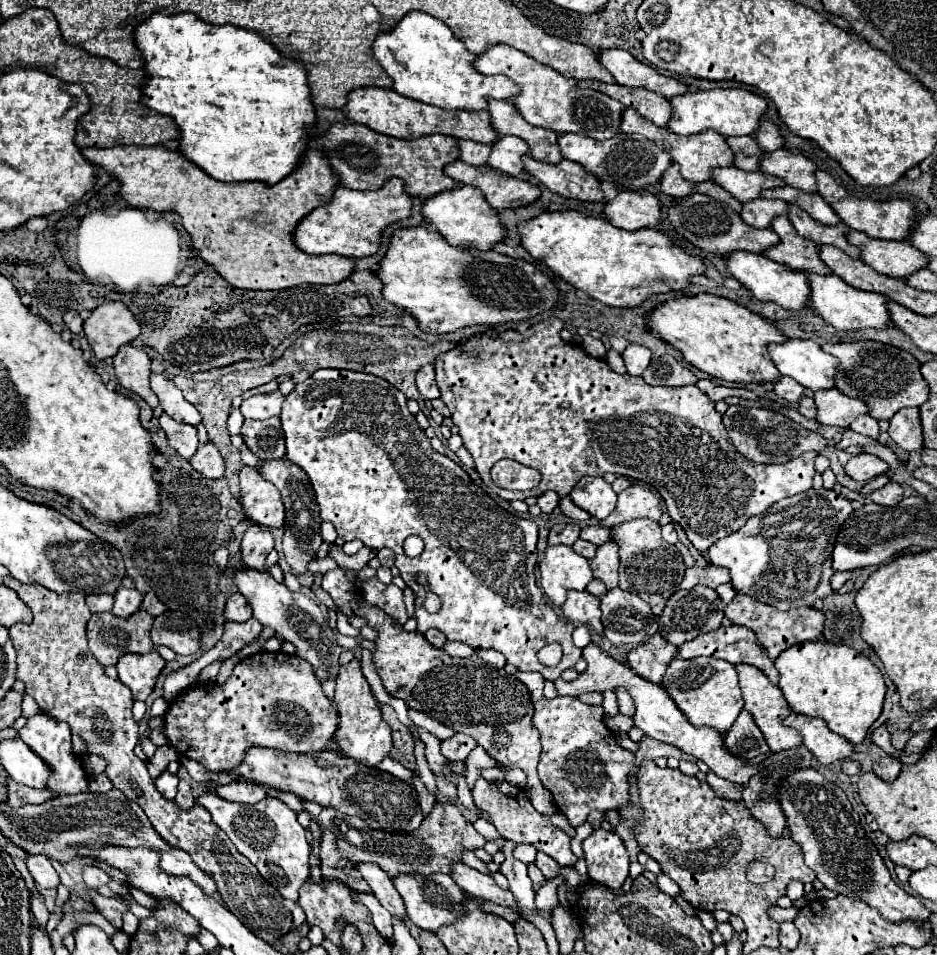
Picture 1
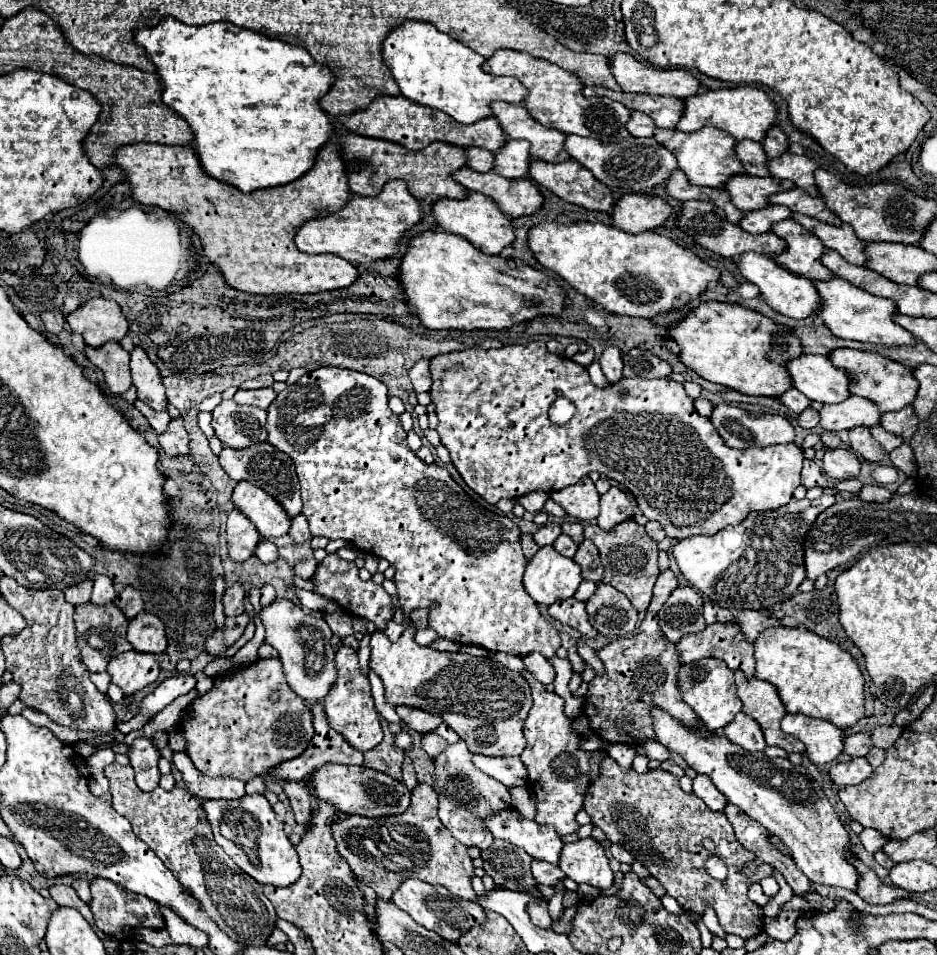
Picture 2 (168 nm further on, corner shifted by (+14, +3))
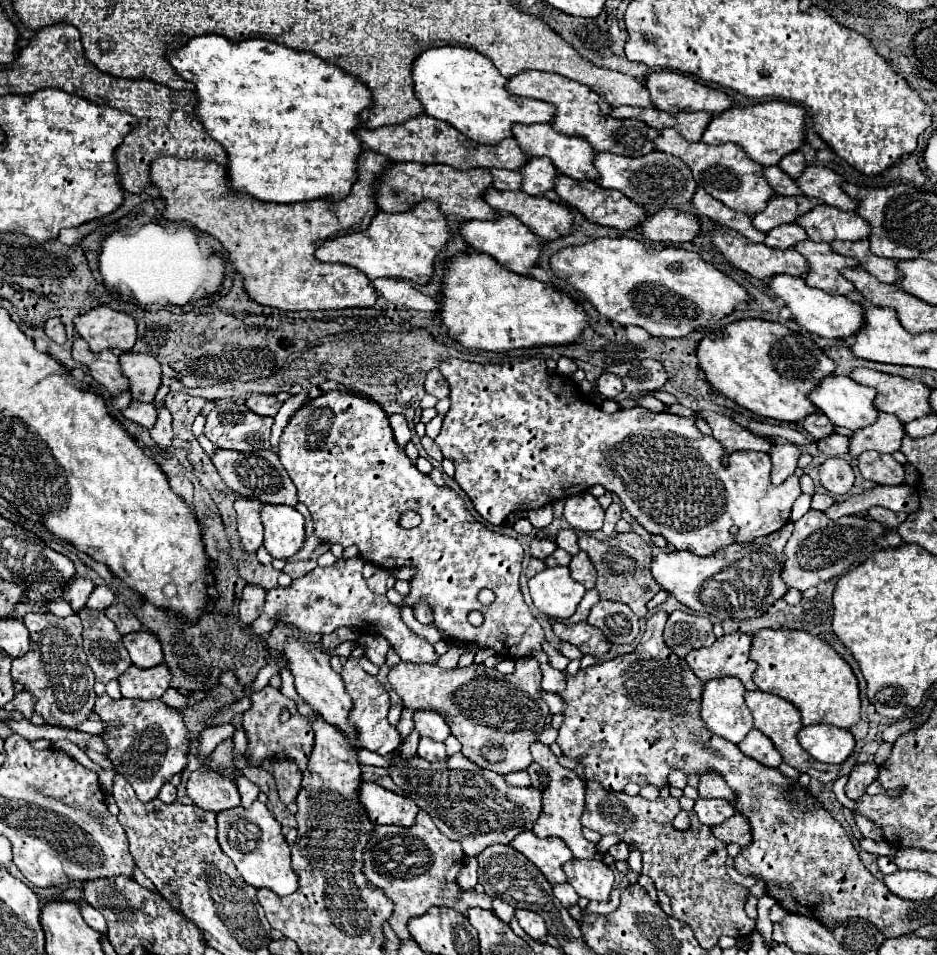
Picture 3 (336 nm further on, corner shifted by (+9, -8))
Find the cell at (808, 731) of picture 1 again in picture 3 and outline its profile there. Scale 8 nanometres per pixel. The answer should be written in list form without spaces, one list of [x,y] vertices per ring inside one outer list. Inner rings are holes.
[[[830,724],[802,726],[798,732],[798,742],[812,758],[826,764],[842,764],[856,748],[856,740],[850,730]]]

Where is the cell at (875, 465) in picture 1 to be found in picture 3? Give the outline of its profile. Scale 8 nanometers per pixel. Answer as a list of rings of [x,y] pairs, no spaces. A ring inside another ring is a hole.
[[[828,458],[820,466],[820,484],[832,494],[846,494],[854,486],[854,470],[844,458]]]

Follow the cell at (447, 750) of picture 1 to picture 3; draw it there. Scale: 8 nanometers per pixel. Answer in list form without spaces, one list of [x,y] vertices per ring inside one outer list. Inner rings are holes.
[[[420,738],[420,744],[418,744],[418,756],[428,760],[428,762],[440,762],[440,760],[446,760],[446,748],[442,742],[434,742],[434,740],[428,740],[428,738]]]

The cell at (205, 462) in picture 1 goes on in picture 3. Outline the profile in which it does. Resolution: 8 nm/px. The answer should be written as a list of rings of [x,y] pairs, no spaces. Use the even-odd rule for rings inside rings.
[[[166,408],[158,410],[158,422],[156,426],[150,430],[152,440],[160,446],[160,450],[168,452],[172,446],[172,438],[174,438],[174,430],[172,430],[172,418],[170,412]]]

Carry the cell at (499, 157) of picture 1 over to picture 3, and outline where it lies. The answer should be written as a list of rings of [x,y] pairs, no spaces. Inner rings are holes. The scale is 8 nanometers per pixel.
[[[530,158],[518,172],[522,176],[522,190],[532,196],[542,196],[550,190],[554,176],[558,174],[548,158]]]

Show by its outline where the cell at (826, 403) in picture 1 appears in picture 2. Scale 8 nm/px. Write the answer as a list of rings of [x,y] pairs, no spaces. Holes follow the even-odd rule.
[[[851,395],[839,405],[823,405],[821,423],[827,431],[849,431],[853,427],[875,427],[881,425],[881,411],[873,401]]]

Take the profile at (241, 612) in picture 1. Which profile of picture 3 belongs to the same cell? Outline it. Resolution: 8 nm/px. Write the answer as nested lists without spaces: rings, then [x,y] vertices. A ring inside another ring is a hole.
[[[248,584],[244,588],[242,598],[240,598],[240,622],[242,624],[250,624],[254,622],[254,618],[258,618],[264,606],[264,598],[266,598],[266,592],[260,586]]]

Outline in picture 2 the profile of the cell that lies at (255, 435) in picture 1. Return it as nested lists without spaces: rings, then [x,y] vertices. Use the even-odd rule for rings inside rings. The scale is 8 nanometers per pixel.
[[[233,399],[221,401],[213,409],[211,427],[217,439],[227,447],[249,447],[267,439],[265,419],[267,411],[257,407],[245,407]]]

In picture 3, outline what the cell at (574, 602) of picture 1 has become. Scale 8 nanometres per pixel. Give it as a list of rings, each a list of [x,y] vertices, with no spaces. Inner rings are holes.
[[[554,622],[552,630],[558,638],[578,646],[584,654],[592,654],[592,656],[602,656],[604,652],[608,652],[610,642],[606,640],[606,636],[590,626],[588,622],[578,622],[578,624],[562,624],[562,622]]]

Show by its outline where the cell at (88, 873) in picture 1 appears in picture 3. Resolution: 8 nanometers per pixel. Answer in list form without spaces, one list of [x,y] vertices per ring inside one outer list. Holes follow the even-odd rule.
[[[80,900],[78,904],[80,904],[82,918],[86,920],[86,924],[92,926],[94,930],[98,930],[98,932],[106,932],[106,920],[104,920],[104,916],[98,910],[94,910],[94,906],[90,906],[86,900]]]

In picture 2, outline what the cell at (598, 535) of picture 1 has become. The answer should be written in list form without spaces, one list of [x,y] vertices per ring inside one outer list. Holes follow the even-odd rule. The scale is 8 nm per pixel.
[[[565,521],[565,523],[561,523],[561,531],[565,535],[569,535],[575,543],[583,541],[583,525],[581,523],[569,523],[569,521]]]

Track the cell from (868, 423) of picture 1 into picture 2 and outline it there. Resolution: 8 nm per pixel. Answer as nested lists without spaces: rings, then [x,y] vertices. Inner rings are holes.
[[[853,427],[849,431],[849,439],[851,439],[851,447],[853,451],[863,457],[865,461],[871,463],[879,463],[885,457],[885,449],[873,439],[871,431],[865,427]]]

